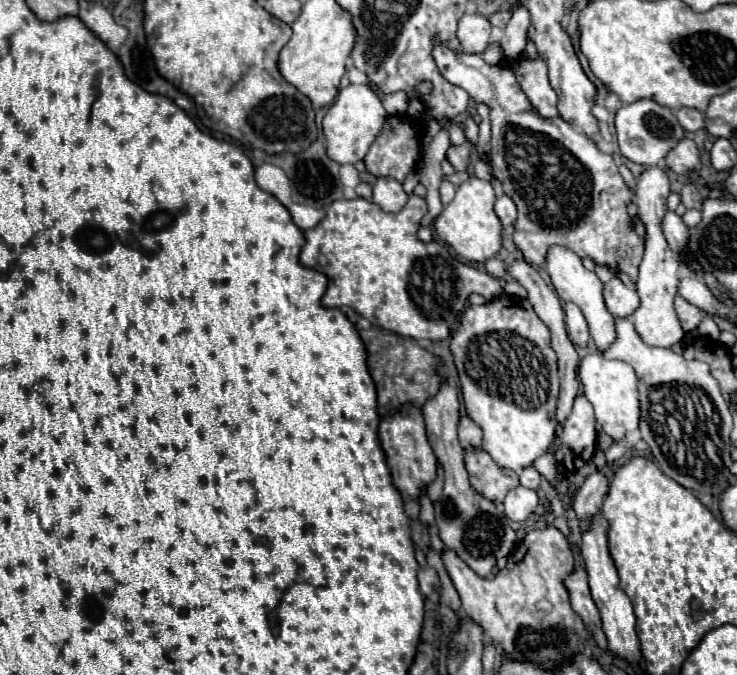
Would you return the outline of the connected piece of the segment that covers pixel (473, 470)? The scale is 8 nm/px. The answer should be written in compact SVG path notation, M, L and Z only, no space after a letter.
M484 449L464 451L464 465L468 469L474 491L496 505L502 505L506 493L518 487L518 475L512 469L498 467Z

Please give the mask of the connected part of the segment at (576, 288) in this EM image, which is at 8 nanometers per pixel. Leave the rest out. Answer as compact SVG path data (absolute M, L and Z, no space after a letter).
M552 245L548 249L548 253L546 253L546 265L544 267L546 267L548 275L550 275L550 281L552 281L554 289L556 289L556 293L558 293L558 297L564 299L564 301L576 303L582 309L582 313L584 313L584 317L588 321L590 335L592 335L596 347L600 351L606 349L614 341L614 337L616 337L616 333L614 333L614 317L608 313L608 309L604 305L604 299L602 299L602 281L596 277L596 273L584 269L582 259L572 249L568 249L564 245Z

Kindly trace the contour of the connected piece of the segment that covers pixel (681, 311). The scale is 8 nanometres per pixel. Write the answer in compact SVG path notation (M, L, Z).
M676 295L676 299L674 299L674 309L676 309L676 313L678 313L678 319L680 319L684 331L692 331L692 329L698 327L700 319L702 319L702 311L700 311L698 307L690 305L686 299L682 299L680 295Z

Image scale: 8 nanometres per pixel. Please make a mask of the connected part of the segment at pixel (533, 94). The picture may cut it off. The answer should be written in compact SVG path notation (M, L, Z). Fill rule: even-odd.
M528 55L508 63L508 69L514 71L516 79L518 79L518 87L526 93L526 97L530 99L532 107L546 119L558 117L558 109L556 109L556 91L550 87L548 81L548 67L546 67L546 59L542 59L542 55L538 55L536 59L530 59Z

